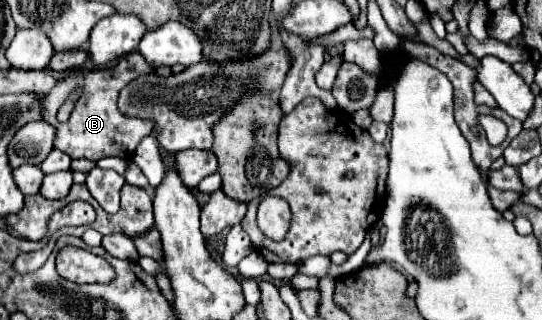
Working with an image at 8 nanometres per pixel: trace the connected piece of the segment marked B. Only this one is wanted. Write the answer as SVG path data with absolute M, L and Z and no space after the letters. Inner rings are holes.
M139 51L129 53L127 57L123 57L121 61L117 61L117 65L109 65L105 69L93 69L87 73L77 73L77 75L67 75L61 77L61 85L57 85L57 89L53 89L53 93L49 93L43 99L43 119L55 127L55 139L53 139L53 147L65 151L71 159L91 159L91 161L99 161L103 157L123 157L129 159L137 147L137 143L151 133L153 123L151 121L141 121L141 119L133 119L133 117L125 117L123 113L119 113L117 109L117 95L121 91L123 85L127 85L129 81L133 81L133 77L145 75L157 71L157 75L169 75L171 69L169 67L159 67L153 69L153 65L147 63L145 57L141 57ZM81 87L83 95L75 101L75 107L69 115L67 121L57 121L57 111L59 107L67 101L69 93Z

